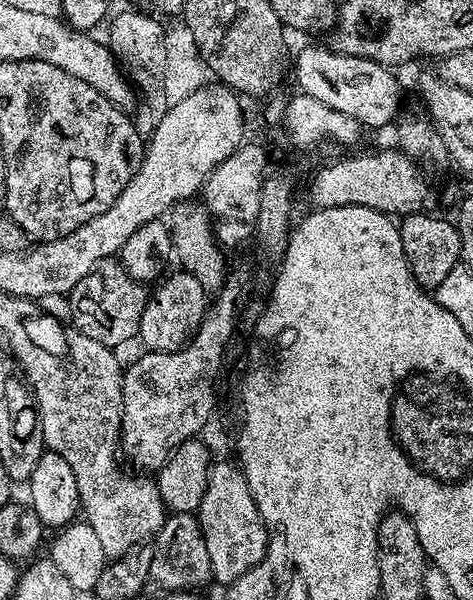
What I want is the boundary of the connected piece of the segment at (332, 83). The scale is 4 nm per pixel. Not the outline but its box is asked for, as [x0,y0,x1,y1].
[296,47,401,129]

